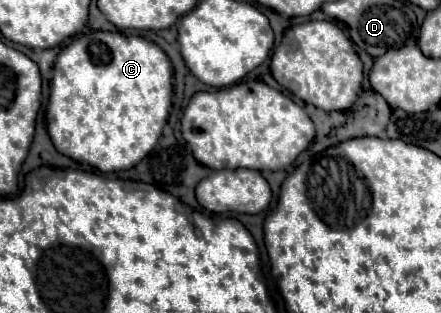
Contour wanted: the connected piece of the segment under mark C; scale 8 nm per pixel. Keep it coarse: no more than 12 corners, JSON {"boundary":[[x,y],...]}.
{"boundary":[[89,32],[59,52],[57,152],[101,172],[153,150],[173,92],[167,54]]}

